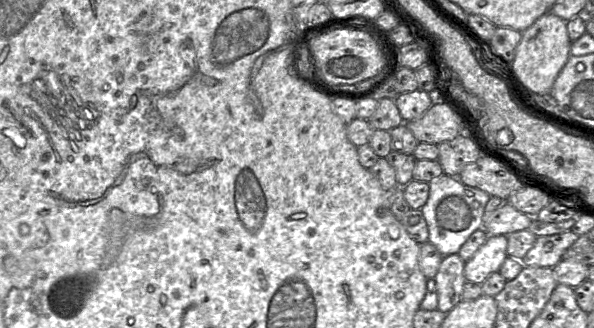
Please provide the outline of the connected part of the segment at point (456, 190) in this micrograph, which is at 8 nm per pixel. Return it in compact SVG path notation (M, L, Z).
M444 173L429 182L429 195L421 211L428 226L428 241L442 256L457 254L469 236L483 228L483 213L490 197L487 192L465 185L458 177Z

